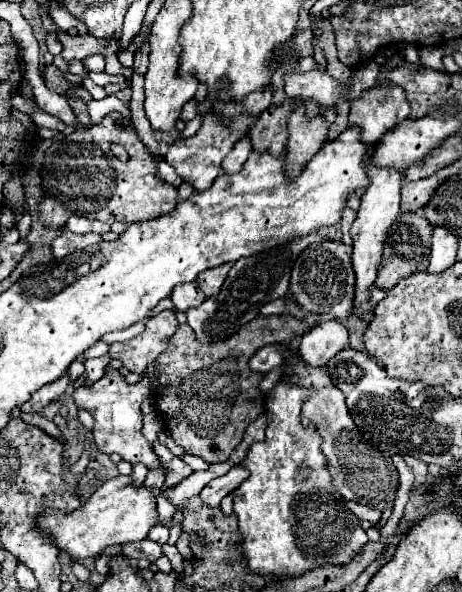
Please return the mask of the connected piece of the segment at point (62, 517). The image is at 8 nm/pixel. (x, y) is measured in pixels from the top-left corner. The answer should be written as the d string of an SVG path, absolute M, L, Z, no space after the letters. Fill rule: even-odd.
M116 476L110 478L106 484L102 484L86 504L72 512L62 512L58 508L50 508L44 504L40 508L40 516L36 516L36 528L38 532L52 542L60 552L70 556L70 560L82 560L82 558L94 558L104 548L112 544L128 544L136 540L144 540L148 536L148 530L156 524L156 500L146 490L136 490L132 486L130 476Z

